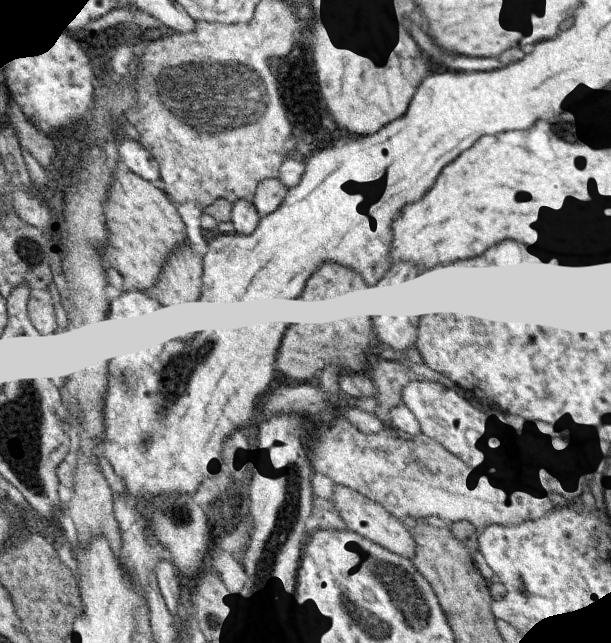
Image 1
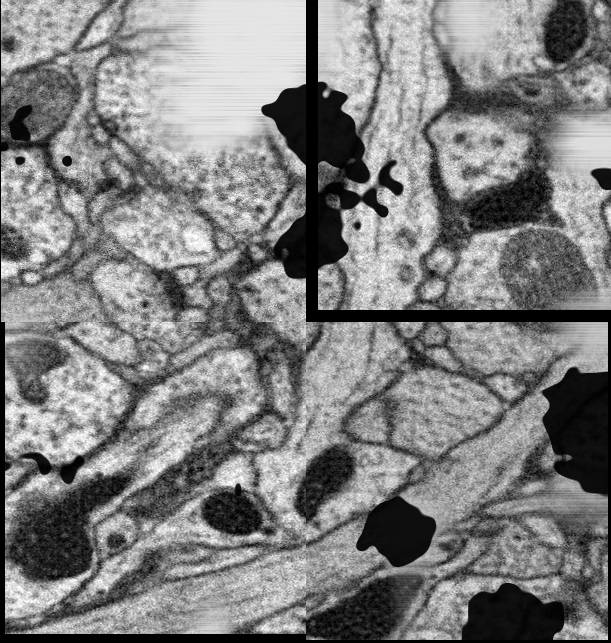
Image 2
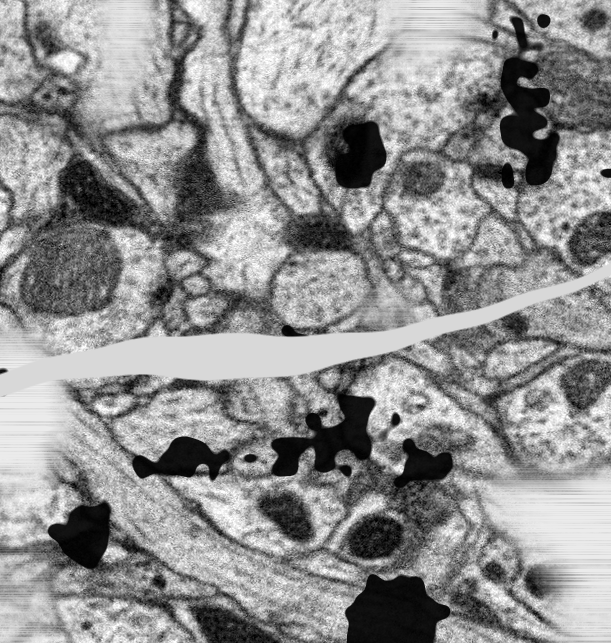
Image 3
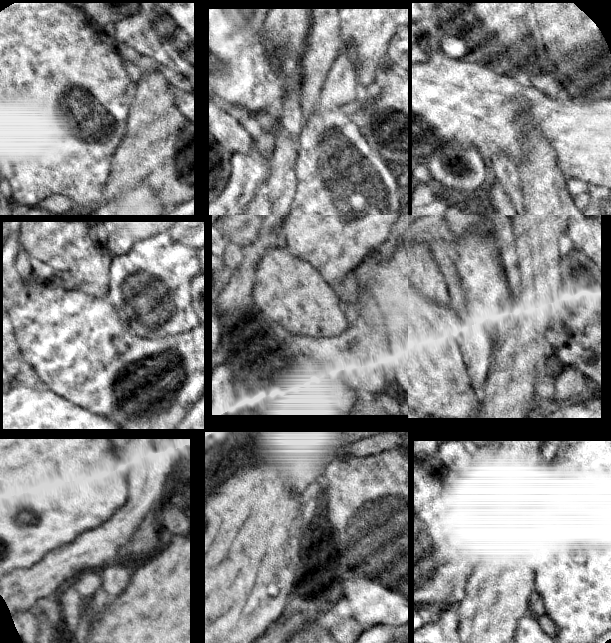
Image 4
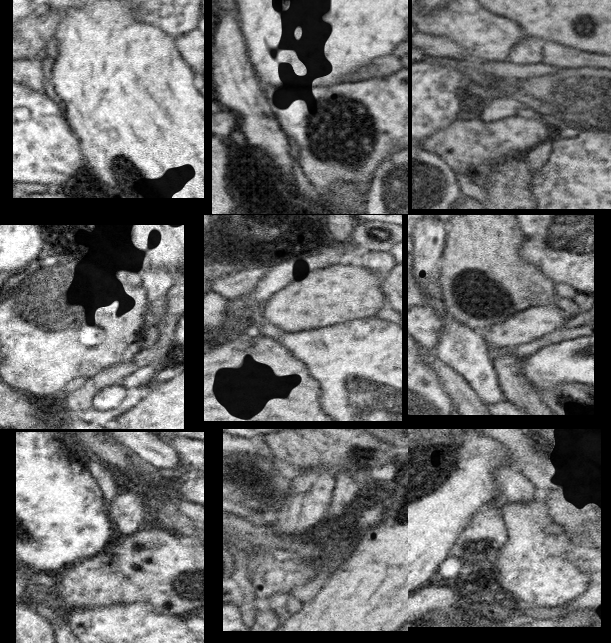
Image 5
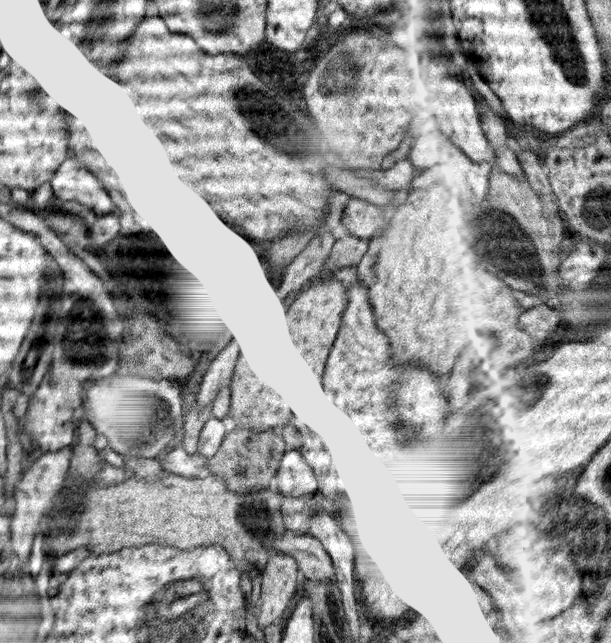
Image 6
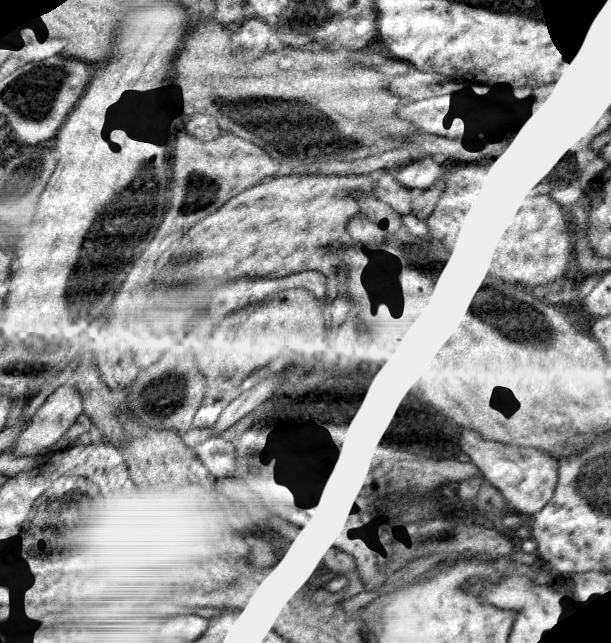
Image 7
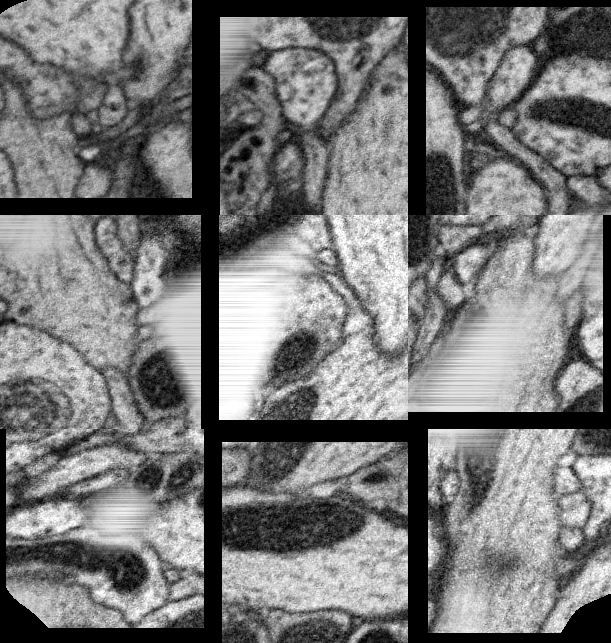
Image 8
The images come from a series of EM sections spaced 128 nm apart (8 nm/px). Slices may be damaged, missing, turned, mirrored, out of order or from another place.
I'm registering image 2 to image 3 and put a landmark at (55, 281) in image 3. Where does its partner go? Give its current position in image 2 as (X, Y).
(563, 285)

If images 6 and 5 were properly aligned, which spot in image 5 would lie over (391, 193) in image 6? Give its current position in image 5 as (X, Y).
(160, 370)

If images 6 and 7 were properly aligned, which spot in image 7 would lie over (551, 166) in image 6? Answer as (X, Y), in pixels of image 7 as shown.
(349, 45)

